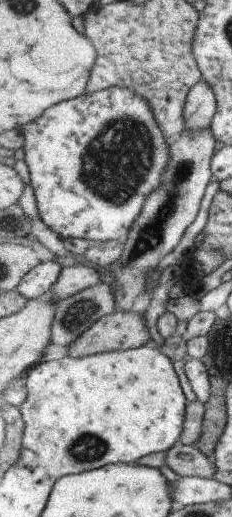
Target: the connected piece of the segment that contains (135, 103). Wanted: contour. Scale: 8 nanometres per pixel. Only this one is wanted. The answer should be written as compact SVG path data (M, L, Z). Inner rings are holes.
M109 87L94 93L85 93L83 96L74 98L74 100L68 100L68 102L60 102L58 105L46 110L46 113L43 113L42 117L39 117L36 121L24 126L22 134L25 138L25 159L16 164L16 170L18 170L18 174L22 174L22 181L25 185L33 187L37 197L39 216L62 239L78 238L94 241L94 244L109 241L126 241L131 228L134 227L134 224L145 210L148 198L162 185L167 166L171 162L170 141L164 135L146 98L138 94L132 87Z

